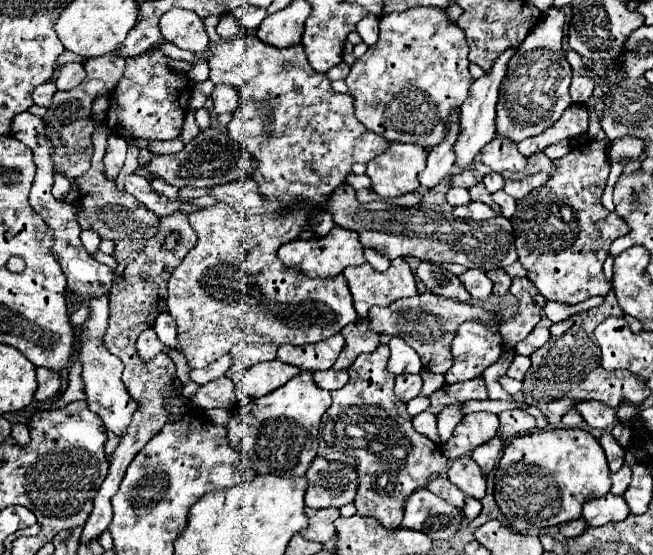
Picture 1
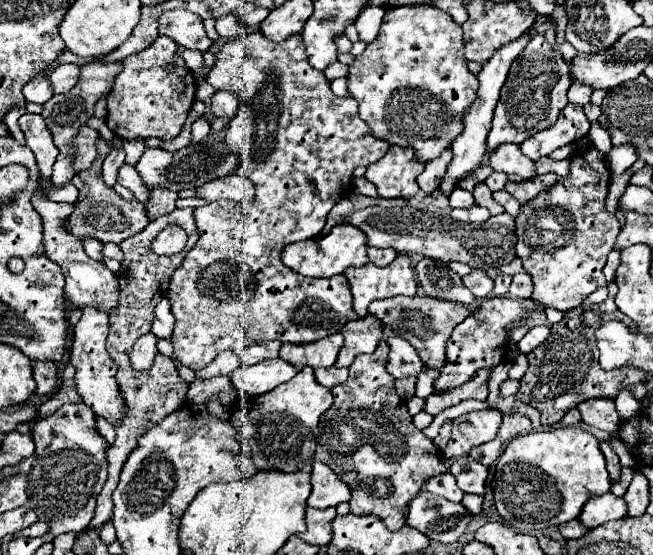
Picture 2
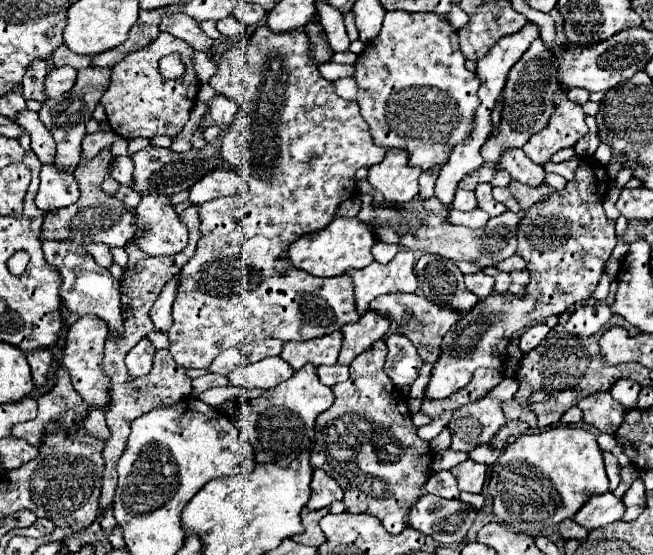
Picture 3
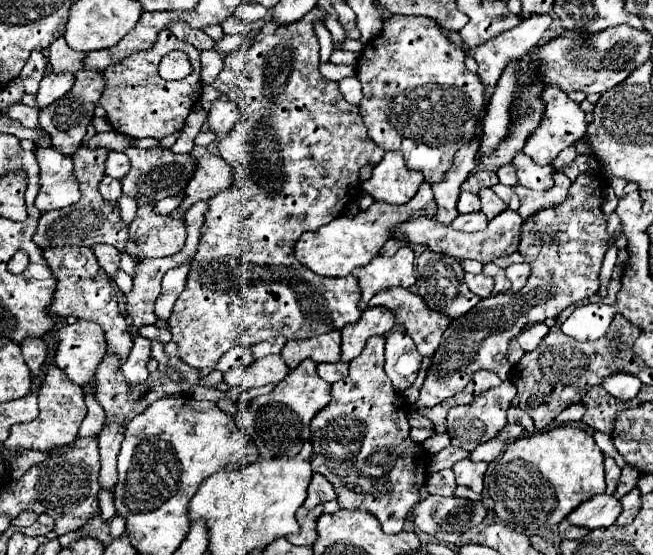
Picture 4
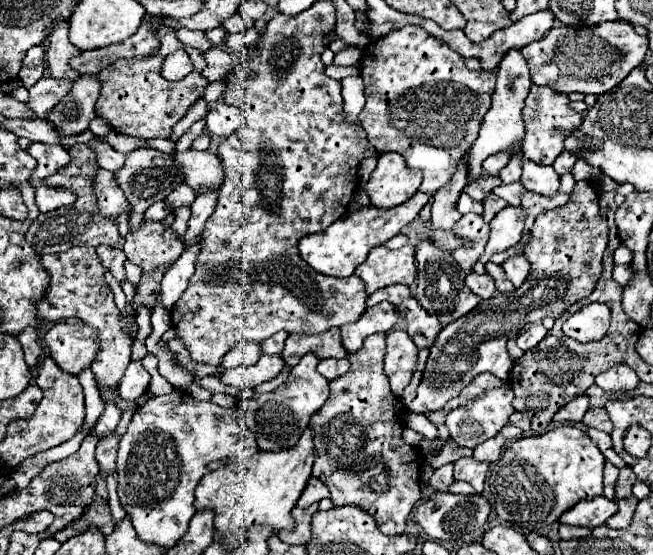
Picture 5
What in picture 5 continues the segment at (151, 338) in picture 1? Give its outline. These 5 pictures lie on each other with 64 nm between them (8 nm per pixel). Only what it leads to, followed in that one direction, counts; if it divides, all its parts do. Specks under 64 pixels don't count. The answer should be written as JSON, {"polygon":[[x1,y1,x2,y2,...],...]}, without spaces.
{"polygon":[[130,362,124,380,118,386,118,394,122,400,132,402,146,392,148,384,150,384,150,374,144,370,144,366,140,362]]}

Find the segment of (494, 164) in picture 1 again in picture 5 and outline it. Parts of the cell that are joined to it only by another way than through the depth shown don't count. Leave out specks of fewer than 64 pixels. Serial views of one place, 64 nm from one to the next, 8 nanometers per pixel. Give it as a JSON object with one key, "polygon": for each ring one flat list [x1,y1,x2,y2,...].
{"polygon":[[524,158,522,168,524,172,520,182,524,184,526,190,536,192,540,196,554,196,554,192,560,190,560,176,552,166,538,166,532,160]]}

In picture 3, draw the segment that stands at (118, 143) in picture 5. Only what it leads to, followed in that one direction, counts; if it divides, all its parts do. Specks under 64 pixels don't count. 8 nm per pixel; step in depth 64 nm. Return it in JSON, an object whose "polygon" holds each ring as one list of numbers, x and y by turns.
{"polygon":[[96,132,96,134,86,134,82,140,82,156,84,158,94,158,102,148,112,148,116,134,114,132]]}

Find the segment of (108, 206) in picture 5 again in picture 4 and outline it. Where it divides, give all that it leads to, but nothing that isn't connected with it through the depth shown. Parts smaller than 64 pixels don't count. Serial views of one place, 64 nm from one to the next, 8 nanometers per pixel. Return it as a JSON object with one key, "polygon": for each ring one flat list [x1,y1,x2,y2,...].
{"polygon":[[104,176,100,182,100,194,104,196,106,204,118,206,118,200,122,196,122,188,120,188,120,180,112,180,110,176]]}

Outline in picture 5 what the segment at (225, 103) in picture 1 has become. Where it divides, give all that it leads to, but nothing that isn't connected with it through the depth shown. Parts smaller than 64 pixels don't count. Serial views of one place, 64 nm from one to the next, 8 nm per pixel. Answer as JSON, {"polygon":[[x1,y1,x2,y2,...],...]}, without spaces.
{"polygon":[[224,102,212,104,206,114,206,128,212,136,218,136,218,138,228,138,232,132,236,132,236,128,240,128,242,122,244,122,244,116,240,114,240,110]]}

